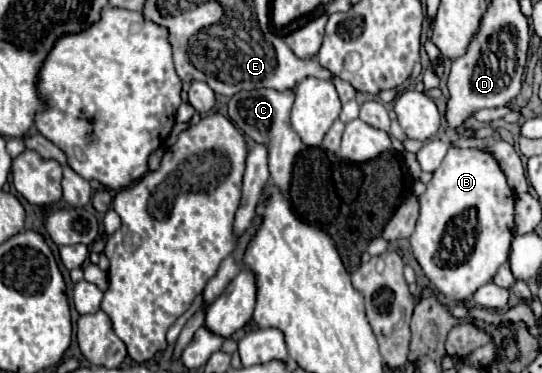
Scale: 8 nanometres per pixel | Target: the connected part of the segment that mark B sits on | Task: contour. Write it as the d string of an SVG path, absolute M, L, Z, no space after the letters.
M450 146L440 168L426 184L420 200L420 216L410 236L410 246L416 262L432 286L446 298L466 302L480 286L490 284L498 268L508 260L510 242L514 236L514 192L510 190L498 162L474 148Z

